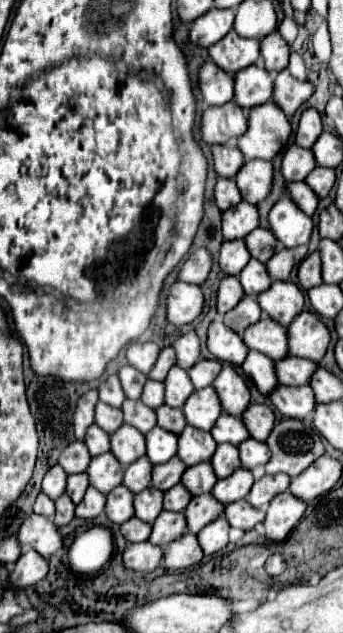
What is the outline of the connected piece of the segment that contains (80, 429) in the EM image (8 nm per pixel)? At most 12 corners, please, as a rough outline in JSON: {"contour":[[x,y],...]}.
{"contour":[[90,390],[78,400],[74,414],[74,434],[86,436],[94,424],[98,392]]}

